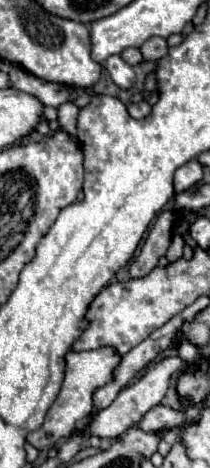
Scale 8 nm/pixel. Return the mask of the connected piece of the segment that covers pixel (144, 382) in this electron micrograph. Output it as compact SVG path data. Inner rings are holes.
M174 356L174 358L164 358L162 362L150 366L148 372L146 372L140 380L136 380L136 382L132 382L130 386L122 388L122 390L118 392L118 396L114 398L114 402L112 402L108 408L98 410L80 430L82 430L84 434L90 434L90 436L118 438L118 436L122 436L128 428L138 426L138 422L142 420L142 416L144 416L150 408L154 408L156 404L160 404L160 400L164 398L164 394L166 394L166 390L168 390L170 376L176 374L176 372L180 370L180 366L182 366L182 360L180 360L178 356Z

